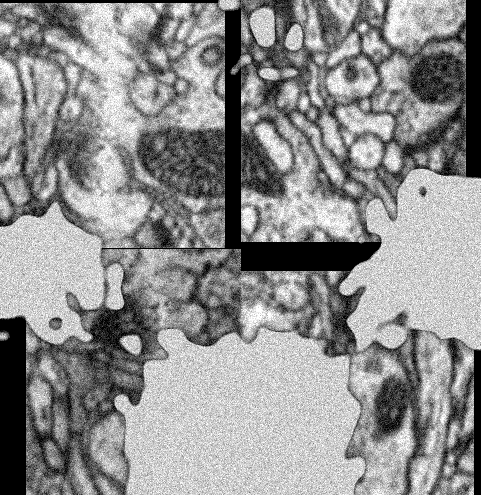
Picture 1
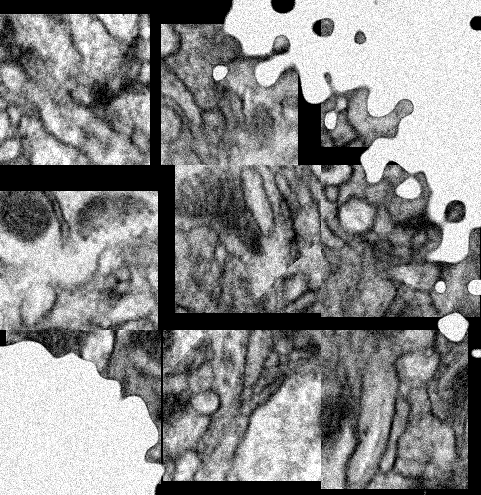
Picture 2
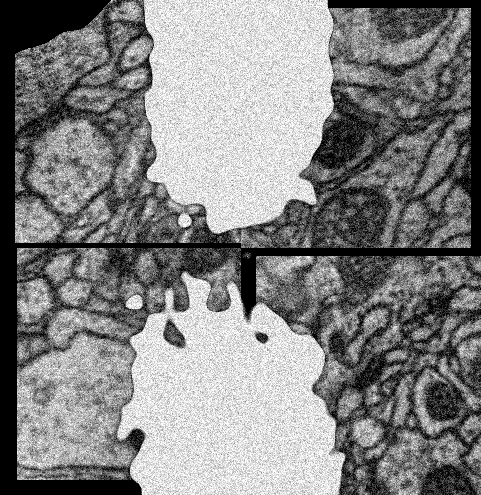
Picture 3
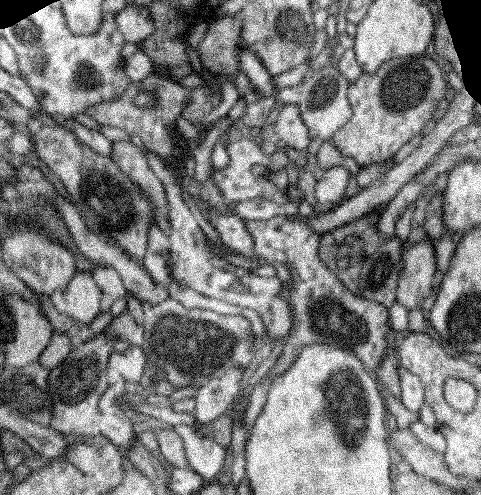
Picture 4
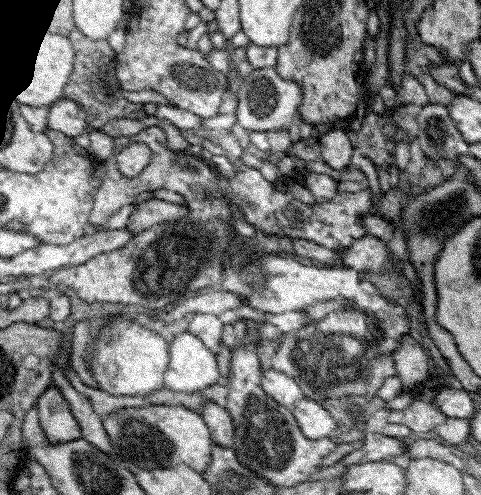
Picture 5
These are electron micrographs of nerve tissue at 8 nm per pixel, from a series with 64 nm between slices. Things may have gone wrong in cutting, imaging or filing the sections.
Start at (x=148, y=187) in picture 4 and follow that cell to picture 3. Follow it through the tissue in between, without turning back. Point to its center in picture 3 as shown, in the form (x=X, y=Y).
(x=414, y=219)

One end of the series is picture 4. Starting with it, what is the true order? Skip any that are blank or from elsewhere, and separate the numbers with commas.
4, 5, 3, 2, 1

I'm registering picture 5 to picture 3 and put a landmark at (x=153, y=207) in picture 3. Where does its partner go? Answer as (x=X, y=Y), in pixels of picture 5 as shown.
(x=340, y=438)

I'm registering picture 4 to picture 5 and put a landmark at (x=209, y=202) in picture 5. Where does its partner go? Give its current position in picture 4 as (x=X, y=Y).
(x=175, y=189)

